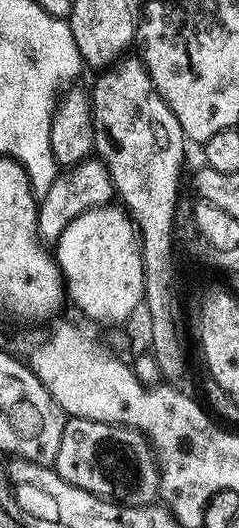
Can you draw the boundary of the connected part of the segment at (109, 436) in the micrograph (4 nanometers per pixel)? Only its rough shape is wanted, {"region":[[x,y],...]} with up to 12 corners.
{"region":[[69,418],[53,468],[120,505],[153,505],[160,465],[126,425]]}

